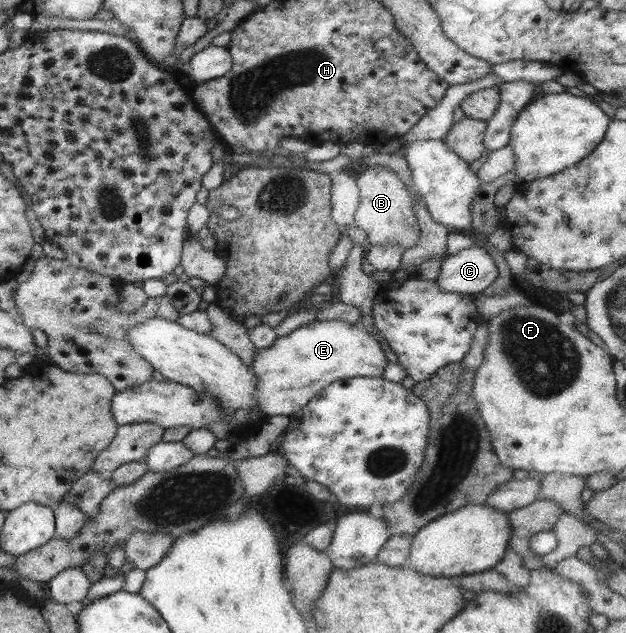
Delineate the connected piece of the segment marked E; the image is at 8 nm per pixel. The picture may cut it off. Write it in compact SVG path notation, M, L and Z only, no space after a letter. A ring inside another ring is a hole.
M314 319L285 336L276 337L271 347L256 349L251 370L255 374L255 395L264 417L289 416L299 411L325 387L349 377L381 378L388 364L377 338L368 330L343 320Z

